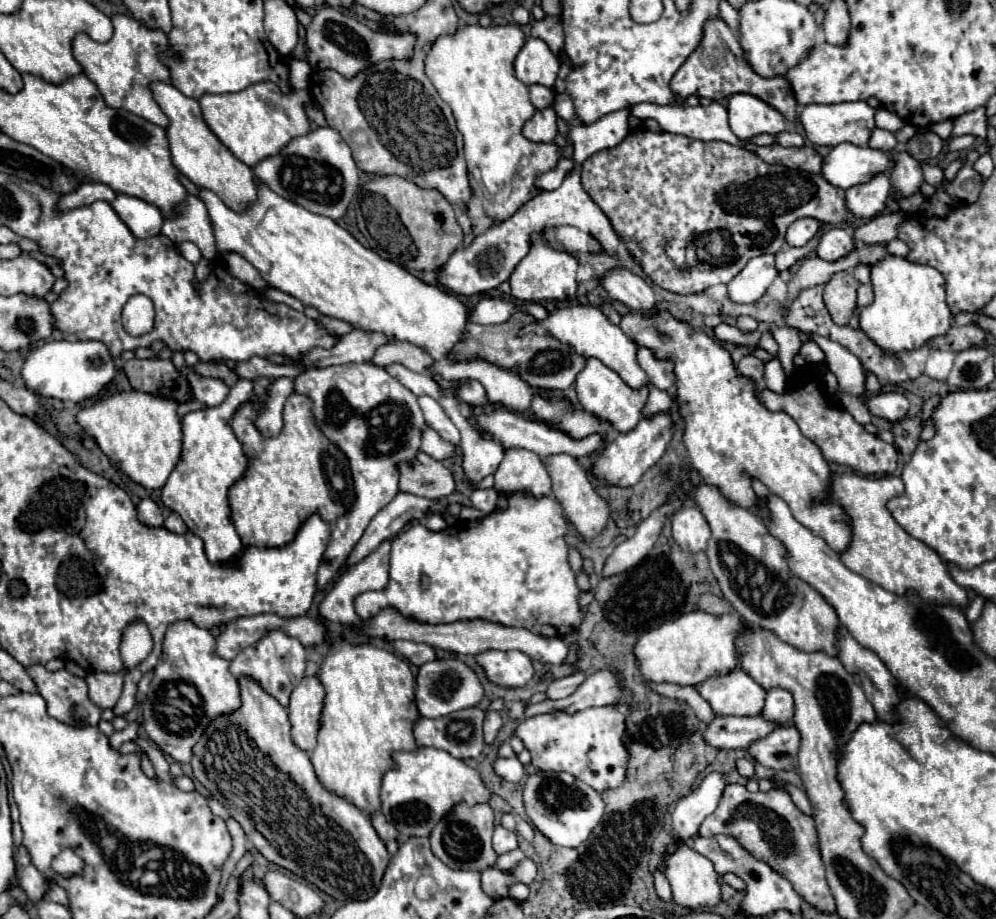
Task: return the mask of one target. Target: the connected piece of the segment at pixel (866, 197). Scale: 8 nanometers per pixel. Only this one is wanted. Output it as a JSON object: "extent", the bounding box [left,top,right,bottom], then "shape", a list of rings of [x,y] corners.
{"extent":[846,173,890,219],"shape":[[[878,173],[868,183],[850,187],[846,191],[846,205],[856,217],[870,219],[884,209],[888,199],[888,189],[890,189],[888,175]]]}

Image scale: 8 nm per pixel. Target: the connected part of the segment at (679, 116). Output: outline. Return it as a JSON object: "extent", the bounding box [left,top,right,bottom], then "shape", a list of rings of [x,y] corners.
{"extent":[630,103,746,147],"shape":[[[640,103],[630,111],[634,117],[638,119],[656,119],[660,123],[662,131],[668,133],[680,133],[692,139],[700,139],[700,141],[726,141],[730,145],[736,147],[746,147],[744,139],[738,139],[730,125],[728,125],[728,111],[726,107],[722,107],[720,103],[710,103],[708,107],[688,107],[684,103],[674,103],[674,105],[654,105],[654,103]]]}

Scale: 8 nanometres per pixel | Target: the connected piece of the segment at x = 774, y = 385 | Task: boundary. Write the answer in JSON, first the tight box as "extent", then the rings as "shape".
{"extent":[764,355,786,393],"shape":[[[774,355],[770,361],[764,361],[764,385],[778,393],[786,389],[786,375],[784,375],[778,355]]]}

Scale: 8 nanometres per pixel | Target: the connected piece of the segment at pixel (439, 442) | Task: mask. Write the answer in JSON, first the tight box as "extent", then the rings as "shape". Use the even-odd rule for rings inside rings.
{"extent":[422,427,454,461],"shape":[[[430,427],[422,435],[422,451],[438,461],[450,457],[454,453],[454,445],[446,443],[438,433],[434,433]]]}

